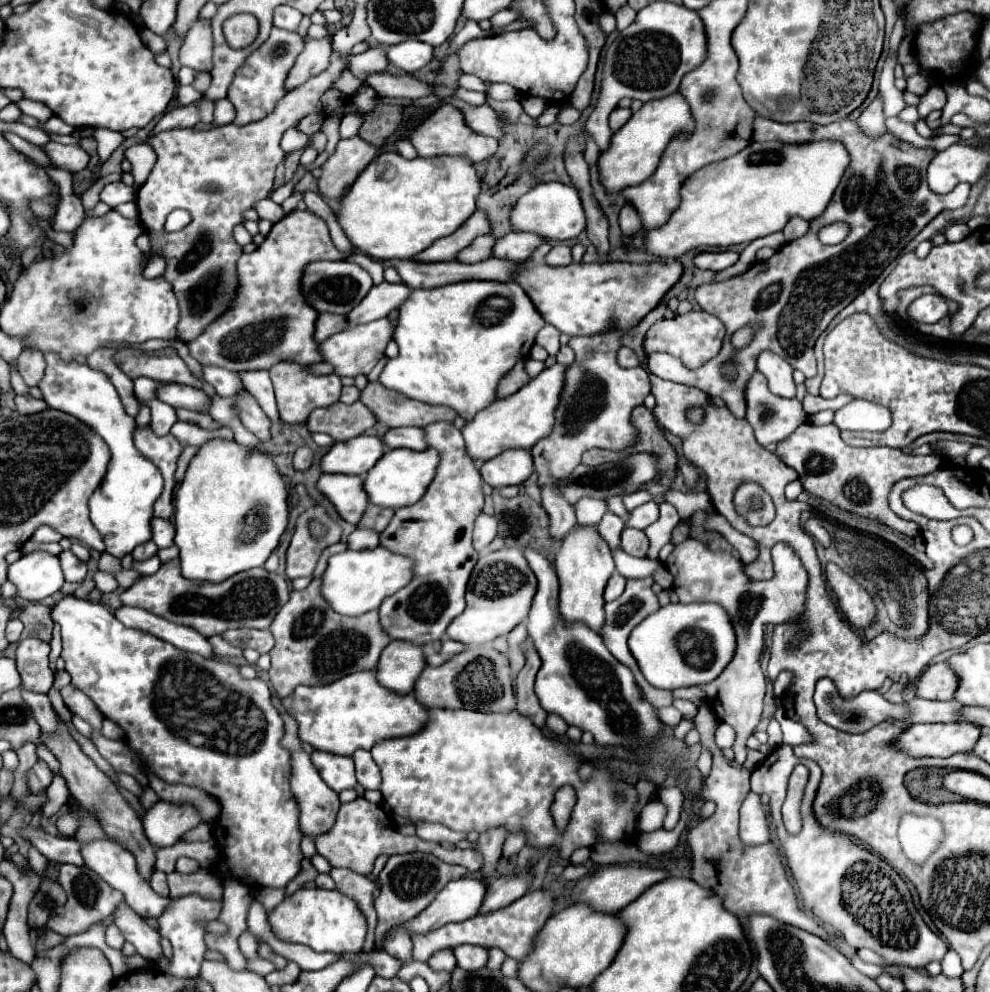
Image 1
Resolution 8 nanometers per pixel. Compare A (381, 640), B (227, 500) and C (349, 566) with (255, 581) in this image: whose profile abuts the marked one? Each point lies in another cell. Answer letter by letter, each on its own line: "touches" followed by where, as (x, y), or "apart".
A: touches (280, 608)
B: touches (209, 581)
C: apart

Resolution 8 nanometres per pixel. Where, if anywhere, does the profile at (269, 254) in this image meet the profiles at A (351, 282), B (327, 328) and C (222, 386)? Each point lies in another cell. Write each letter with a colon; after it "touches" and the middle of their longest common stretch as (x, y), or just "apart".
A: touches (302, 276)
B: touches (314, 330)
C: touches (221, 367)

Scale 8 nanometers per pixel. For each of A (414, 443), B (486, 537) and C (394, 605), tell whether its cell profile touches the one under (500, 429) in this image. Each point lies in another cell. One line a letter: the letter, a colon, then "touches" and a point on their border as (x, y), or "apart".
A: apart
B: apart
C: touches (465, 446)

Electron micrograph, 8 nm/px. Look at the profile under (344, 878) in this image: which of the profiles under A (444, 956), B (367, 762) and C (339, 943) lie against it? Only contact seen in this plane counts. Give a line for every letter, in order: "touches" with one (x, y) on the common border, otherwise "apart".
A: apart
B: apart
C: touches (361, 912)

